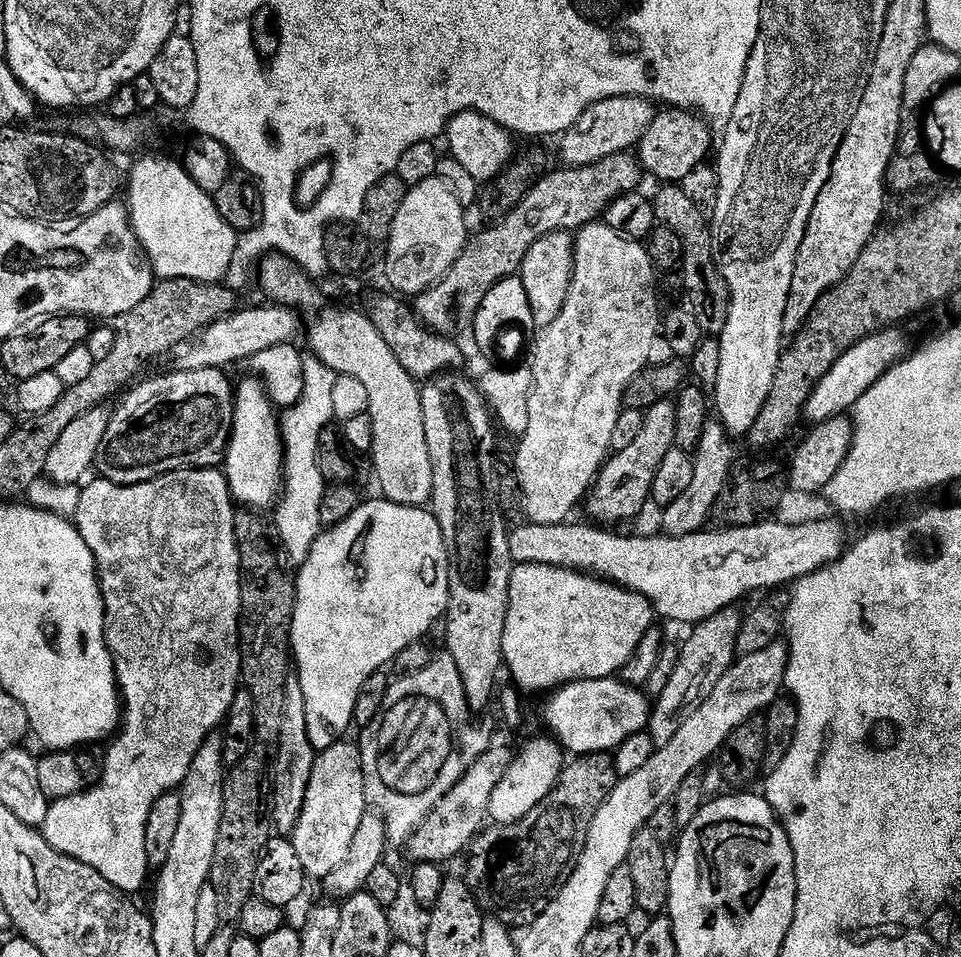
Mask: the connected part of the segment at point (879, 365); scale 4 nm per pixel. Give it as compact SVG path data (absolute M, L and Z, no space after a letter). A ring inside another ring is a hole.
M896 326L886 328L850 346L850 350L846 350L846 354L842 354L842 358L838 358L838 362L830 366L826 378L822 378L818 386L814 386L810 398L804 403L803 419L809 420L809 425L815 426L835 416L851 413L855 404L862 398L862 394L866 394L866 390L874 386L874 382L881 380L909 353L908 340L900 331L901 329Z

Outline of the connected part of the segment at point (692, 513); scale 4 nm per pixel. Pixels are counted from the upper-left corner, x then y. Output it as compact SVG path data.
M709 419L706 430L702 430L702 442L698 444L694 453L694 479L690 481L686 494L682 494L682 498L678 498L678 502L663 509L663 531L667 535L689 536L701 531L707 525L704 523L709 523L712 507L718 502L728 481L728 475L733 470L734 461L737 459L732 444L734 444L733 437L728 435L728 431L724 429L724 425L720 423L719 419Z

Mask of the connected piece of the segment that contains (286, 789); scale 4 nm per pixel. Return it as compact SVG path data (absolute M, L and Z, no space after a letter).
M289 679L286 686L286 714L282 722L280 752L274 765L274 787L271 794L272 823L280 834L291 834L296 829L298 818L302 818L302 808L306 802L306 790L310 786L310 774L317 758L316 745L310 742L306 730L306 702L299 679Z

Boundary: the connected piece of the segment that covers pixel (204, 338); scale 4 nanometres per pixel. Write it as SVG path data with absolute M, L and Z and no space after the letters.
M267 306L268 308L244 308L232 313L231 316L224 316L218 322L214 322L208 328L205 328L199 336L195 337L194 342L187 345L184 357L181 358L179 367L183 370L202 370L203 368L219 368L227 369L227 364L236 364L239 360L244 362L251 361L254 354L262 354L262 350L270 350L272 346L279 344L293 343L297 338L296 335L301 335L302 324L300 328L300 320L295 311L283 306Z

